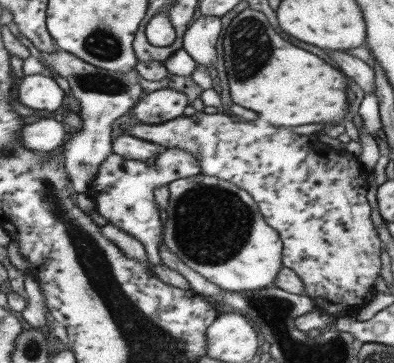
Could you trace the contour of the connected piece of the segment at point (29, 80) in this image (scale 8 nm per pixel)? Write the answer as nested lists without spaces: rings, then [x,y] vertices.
[[[39,74],[23,75],[18,82],[18,102],[32,110],[52,112],[62,105],[65,87],[53,78]]]

